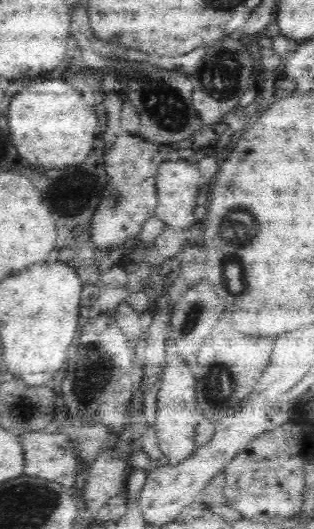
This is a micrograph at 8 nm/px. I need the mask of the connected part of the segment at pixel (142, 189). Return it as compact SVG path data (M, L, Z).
M111 84L102 86L105 94L105 109L108 122L103 134L105 142L104 166L107 169L109 186L103 192L103 200L99 204L99 210L91 222L93 232L93 244L97 248L107 248L97 254L110 251L115 245L124 245L129 241L137 241L138 234L148 218L154 216L158 203L156 191L156 176L162 162L171 160L175 151L169 147L169 143L157 144L139 138L132 138L121 128L121 107L125 99Z

